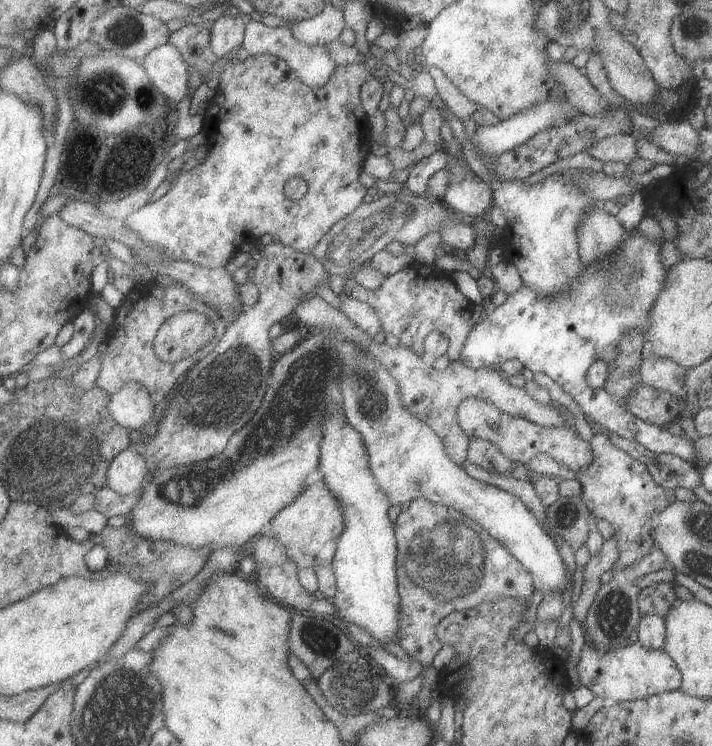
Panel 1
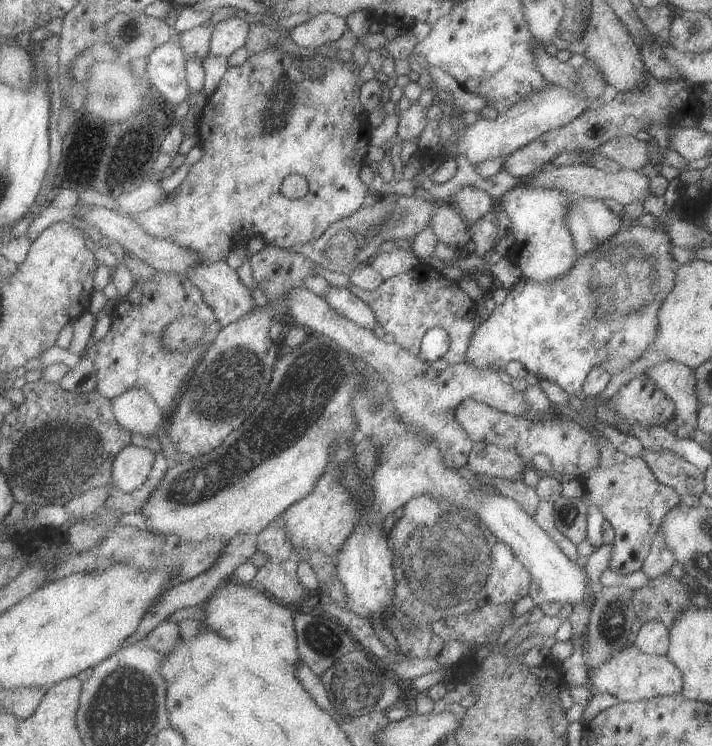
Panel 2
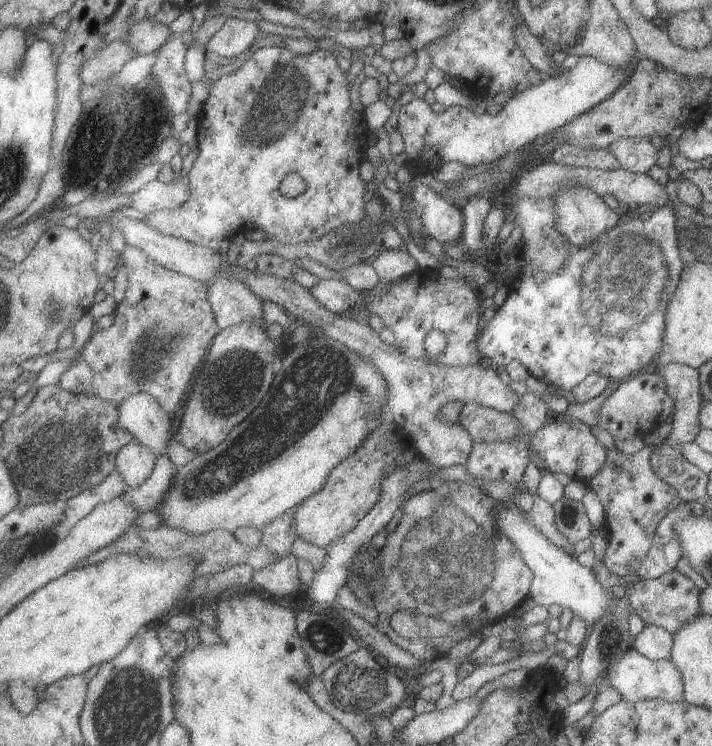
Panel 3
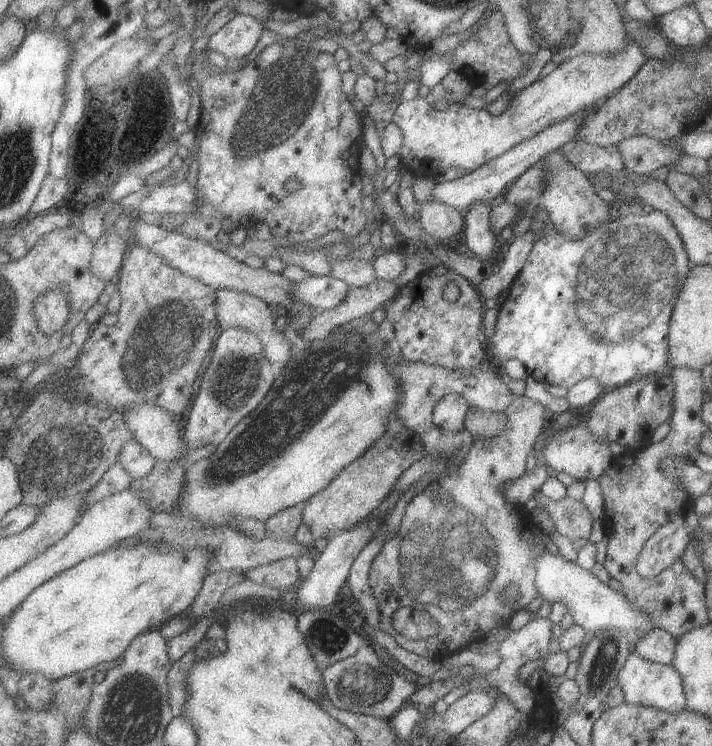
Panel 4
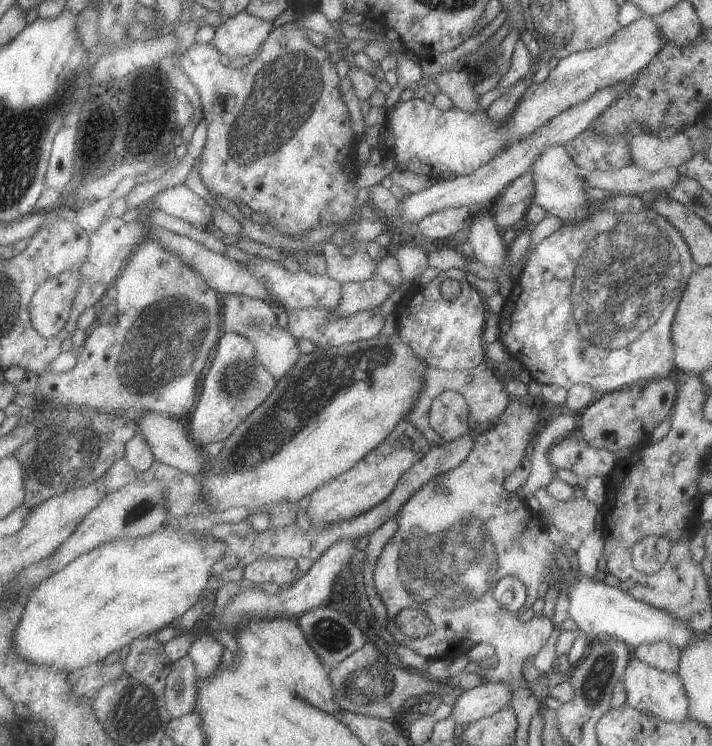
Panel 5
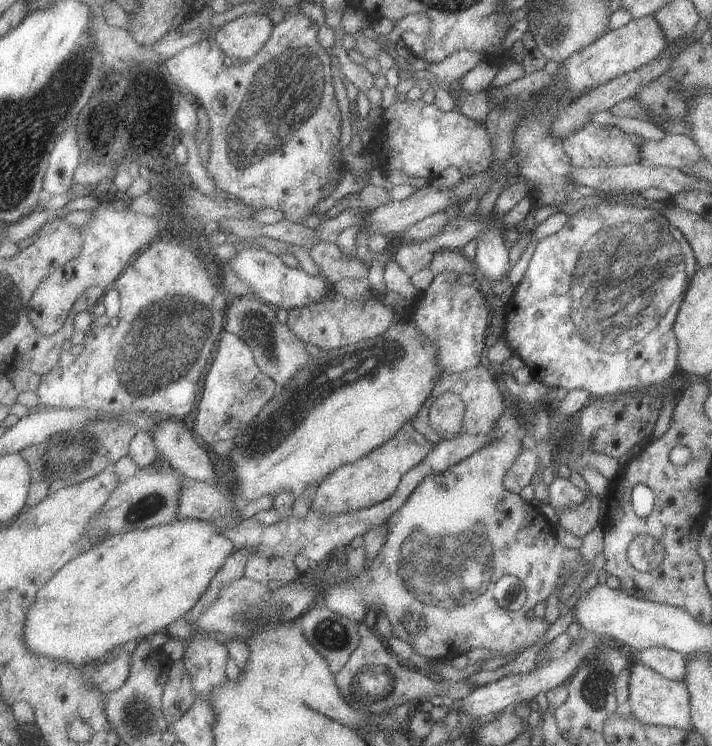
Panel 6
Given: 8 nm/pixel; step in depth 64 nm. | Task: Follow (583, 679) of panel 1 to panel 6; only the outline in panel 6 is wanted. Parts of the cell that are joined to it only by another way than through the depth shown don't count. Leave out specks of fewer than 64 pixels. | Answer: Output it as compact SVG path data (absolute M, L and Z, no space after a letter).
M633 662L628 667L628 698L630 712L641 724L655 724L665 727L692 730L689 714L689 692L683 681L667 680L643 663Z

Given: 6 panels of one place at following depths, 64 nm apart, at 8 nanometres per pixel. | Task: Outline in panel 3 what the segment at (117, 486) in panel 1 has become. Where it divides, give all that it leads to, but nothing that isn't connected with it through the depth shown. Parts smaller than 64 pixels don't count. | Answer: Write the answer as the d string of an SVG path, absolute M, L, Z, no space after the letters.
M140 442L129 443L120 450L117 456L116 471L123 474L127 488L137 488L155 470L157 459L158 455L151 448L143 446Z

